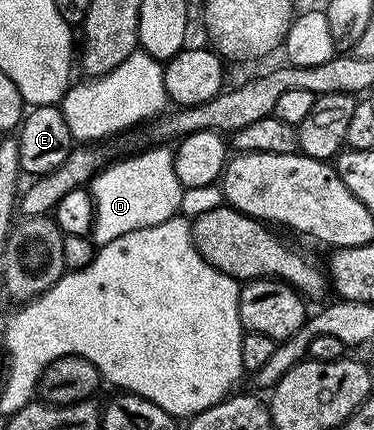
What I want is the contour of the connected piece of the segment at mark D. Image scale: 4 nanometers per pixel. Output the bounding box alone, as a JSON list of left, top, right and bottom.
[89,145,185,245]

